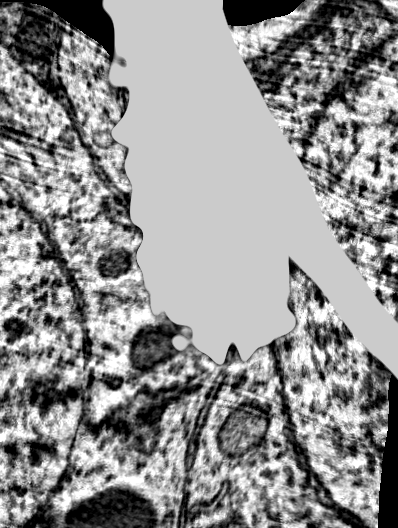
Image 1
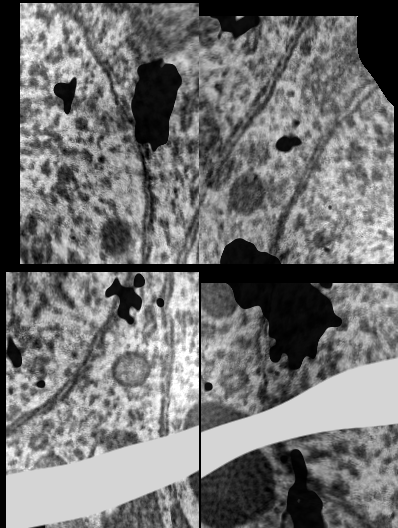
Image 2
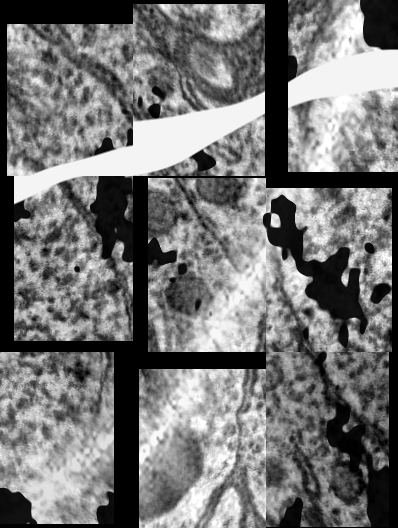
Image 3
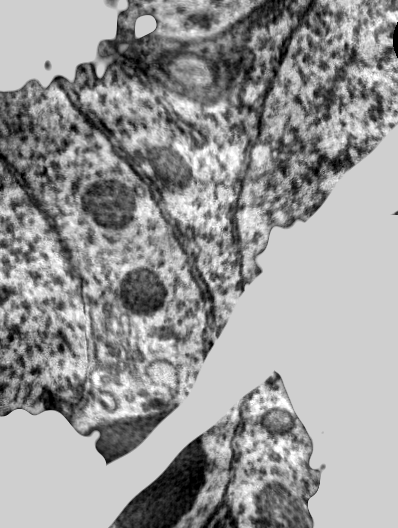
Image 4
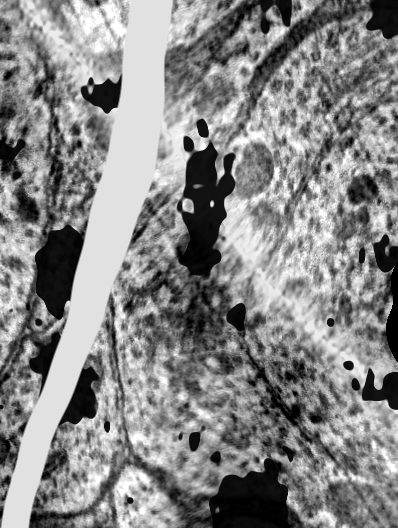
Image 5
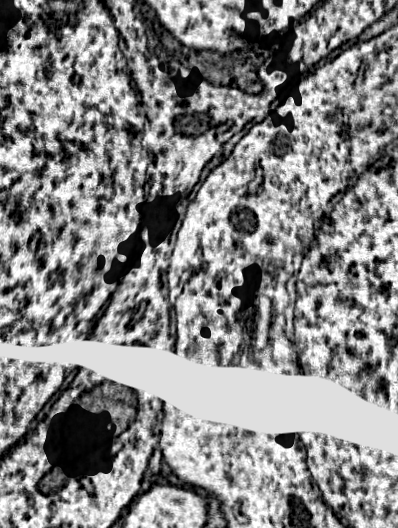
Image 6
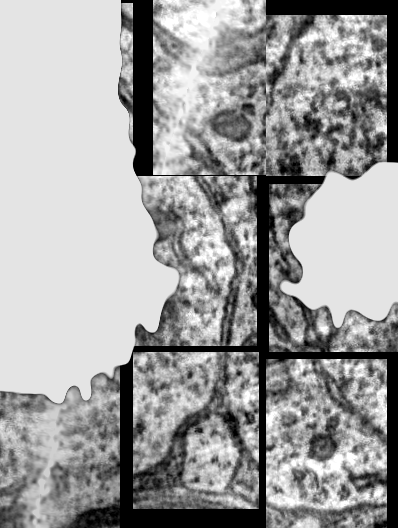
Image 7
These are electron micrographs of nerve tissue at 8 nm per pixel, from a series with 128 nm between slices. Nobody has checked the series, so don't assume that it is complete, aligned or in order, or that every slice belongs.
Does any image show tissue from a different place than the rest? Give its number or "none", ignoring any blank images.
none

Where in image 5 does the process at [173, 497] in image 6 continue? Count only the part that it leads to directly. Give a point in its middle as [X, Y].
[140, 511]

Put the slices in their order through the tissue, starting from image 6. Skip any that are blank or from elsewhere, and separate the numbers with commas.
6, 7, 5, 3, 4, 2, 1

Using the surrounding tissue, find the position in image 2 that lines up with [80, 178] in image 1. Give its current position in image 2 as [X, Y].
[293, 92]

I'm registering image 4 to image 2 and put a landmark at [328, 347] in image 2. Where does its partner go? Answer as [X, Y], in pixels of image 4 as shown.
[28, 369]

